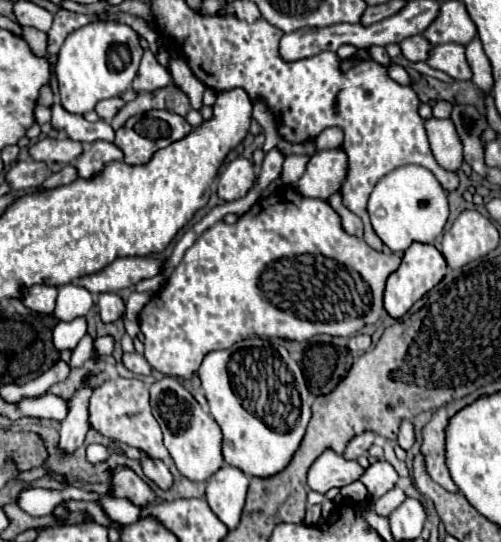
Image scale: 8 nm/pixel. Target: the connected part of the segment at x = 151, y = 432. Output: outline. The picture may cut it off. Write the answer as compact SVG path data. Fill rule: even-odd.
M113 378L97 386L89 398L89 424L103 436L119 440L127 446L141 448L153 460L163 460L171 466L171 456L163 446L163 434L157 420L151 414L149 388L137 378Z

